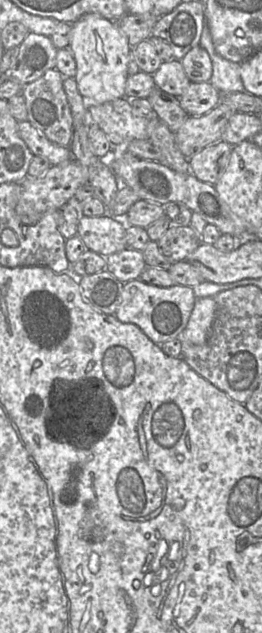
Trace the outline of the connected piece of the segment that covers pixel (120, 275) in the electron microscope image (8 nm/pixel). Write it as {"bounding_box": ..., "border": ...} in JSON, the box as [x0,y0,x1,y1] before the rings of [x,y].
{"bounding_box":[105,248,146,283],"border":[[[126,248],[105,258],[106,270],[122,283],[139,279],[146,268],[143,253],[131,248]]]}

